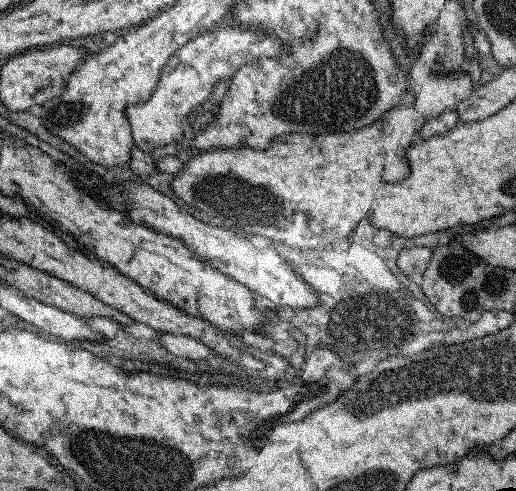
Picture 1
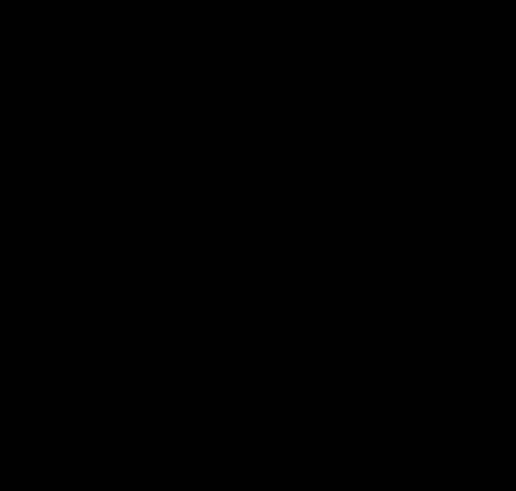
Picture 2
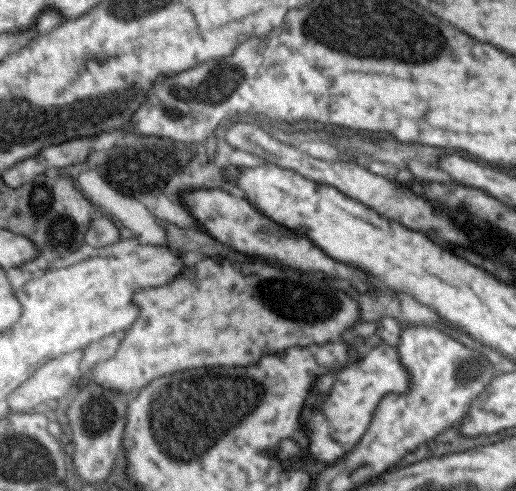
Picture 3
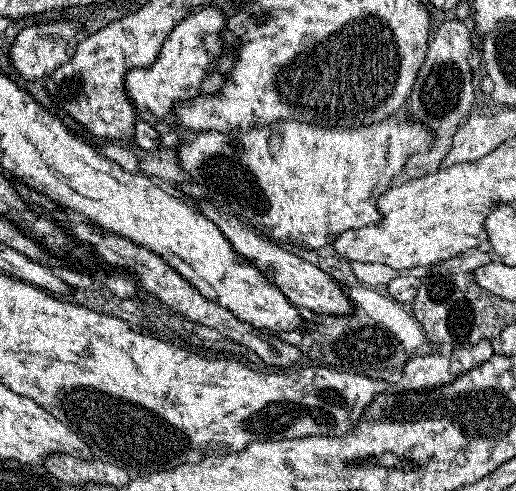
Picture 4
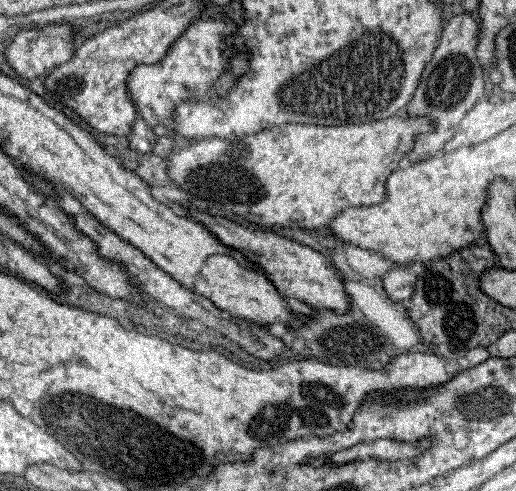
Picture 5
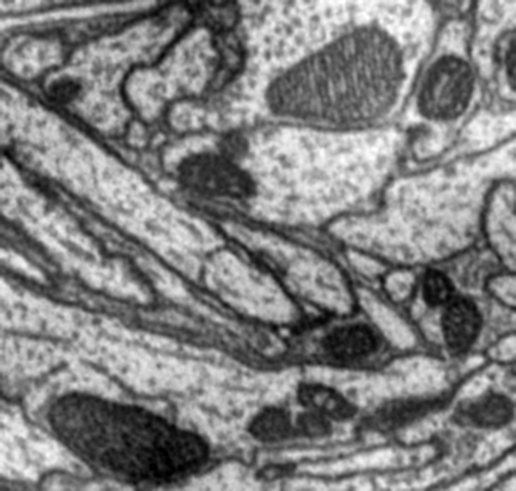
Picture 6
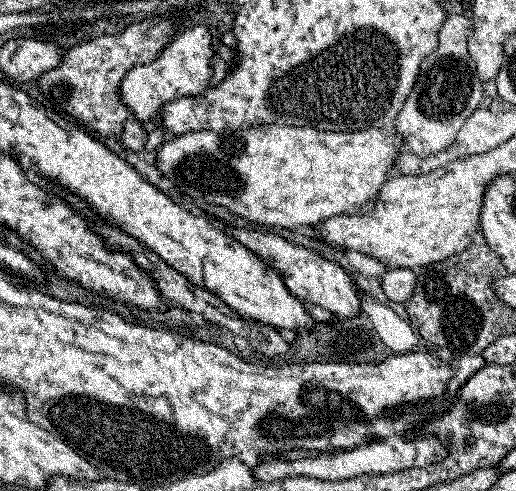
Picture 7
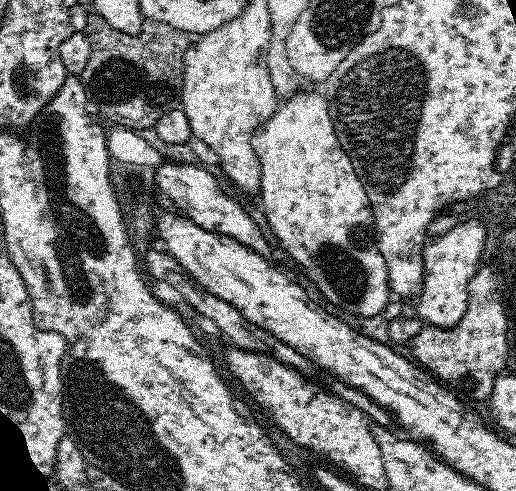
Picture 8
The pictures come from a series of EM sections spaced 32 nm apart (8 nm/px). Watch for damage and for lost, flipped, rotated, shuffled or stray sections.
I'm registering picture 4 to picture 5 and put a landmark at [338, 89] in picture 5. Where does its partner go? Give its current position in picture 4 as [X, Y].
[337, 74]

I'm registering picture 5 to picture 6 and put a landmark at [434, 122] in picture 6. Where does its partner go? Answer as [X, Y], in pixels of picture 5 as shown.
[434, 115]

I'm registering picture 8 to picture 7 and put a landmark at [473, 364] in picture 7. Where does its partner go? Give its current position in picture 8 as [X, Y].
[72, 84]

